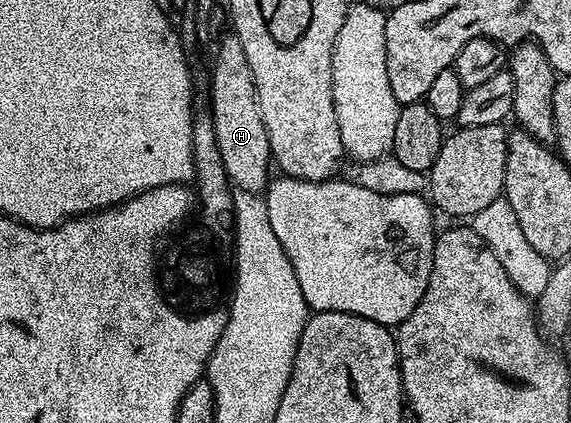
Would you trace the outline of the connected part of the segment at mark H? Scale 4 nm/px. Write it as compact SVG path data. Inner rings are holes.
M227 34L215 52L209 115L217 134L217 150L221 154L226 179L231 179L240 191L262 193L269 183L267 167L270 169L273 164L271 147L257 102L253 70L249 70L249 58L245 58L245 46L241 46L233 34Z

